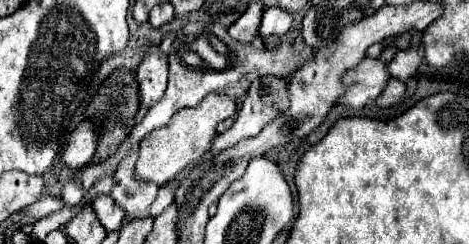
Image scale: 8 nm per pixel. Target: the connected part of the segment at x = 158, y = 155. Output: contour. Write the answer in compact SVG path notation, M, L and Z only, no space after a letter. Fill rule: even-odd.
M209 94L199 106L175 112L167 126L155 128L141 140L135 174L143 180L155 182L157 186L165 186L167 182L175 180L179 172L183 172L191 164L197 164L211 150L211 142L217 134L215 130L217 124L223 122L225 118L235 116L235 112L237 112L237 102L225 94Z

